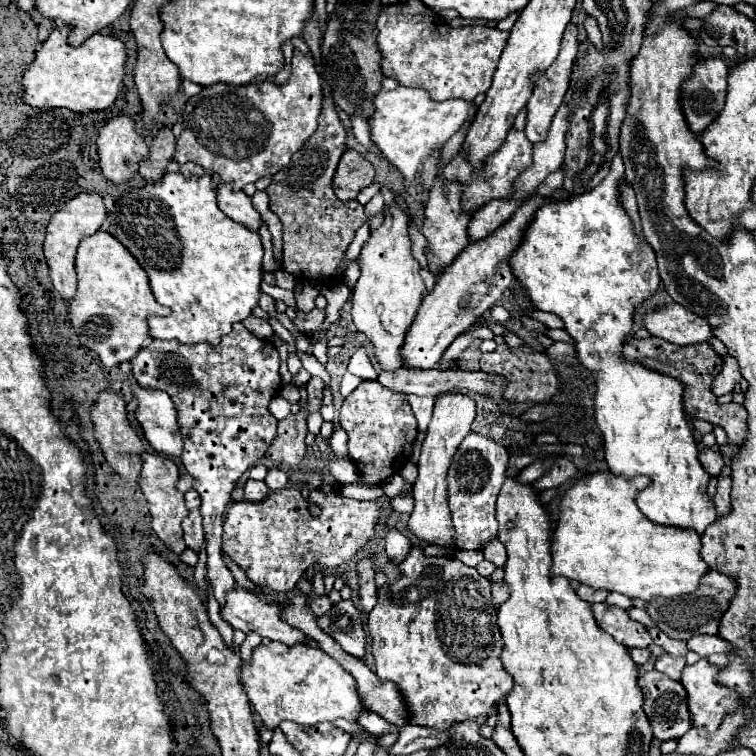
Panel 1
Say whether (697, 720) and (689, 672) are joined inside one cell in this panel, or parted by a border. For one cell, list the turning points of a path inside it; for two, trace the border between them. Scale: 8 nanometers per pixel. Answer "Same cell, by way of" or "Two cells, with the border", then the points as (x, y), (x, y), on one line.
Same cell, by way of (699, 711)

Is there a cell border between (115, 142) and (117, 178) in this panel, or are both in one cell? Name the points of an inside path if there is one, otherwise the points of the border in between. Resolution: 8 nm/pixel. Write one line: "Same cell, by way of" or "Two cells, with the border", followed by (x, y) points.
Same cell, by way of (117, 160)

